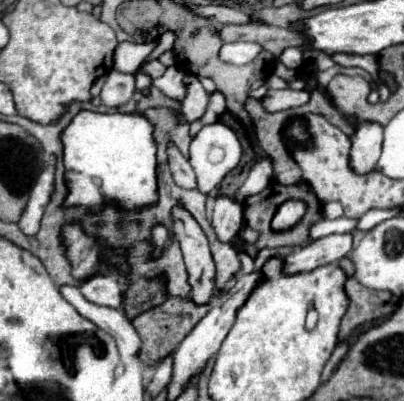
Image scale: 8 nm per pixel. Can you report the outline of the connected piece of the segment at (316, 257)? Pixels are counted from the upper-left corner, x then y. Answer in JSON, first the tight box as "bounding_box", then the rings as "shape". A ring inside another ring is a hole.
{"bounding_box":[284,233,352,273],"shape":[[[338,233],[316,239],[312,245],[286,255],[284,271],[286,273],[306,273],[320,265],[338,263],[352,249],[352,233]]]}

